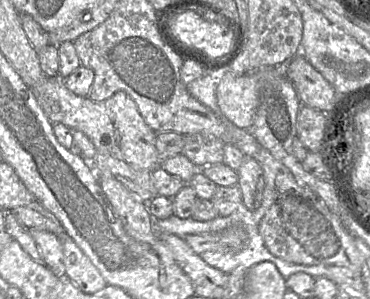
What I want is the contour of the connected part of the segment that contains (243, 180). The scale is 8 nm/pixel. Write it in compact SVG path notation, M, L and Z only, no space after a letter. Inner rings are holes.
M244 155L237 174L237 186L242 193L242 203L251 210L258 208L265 186L261 166L252 157Z

